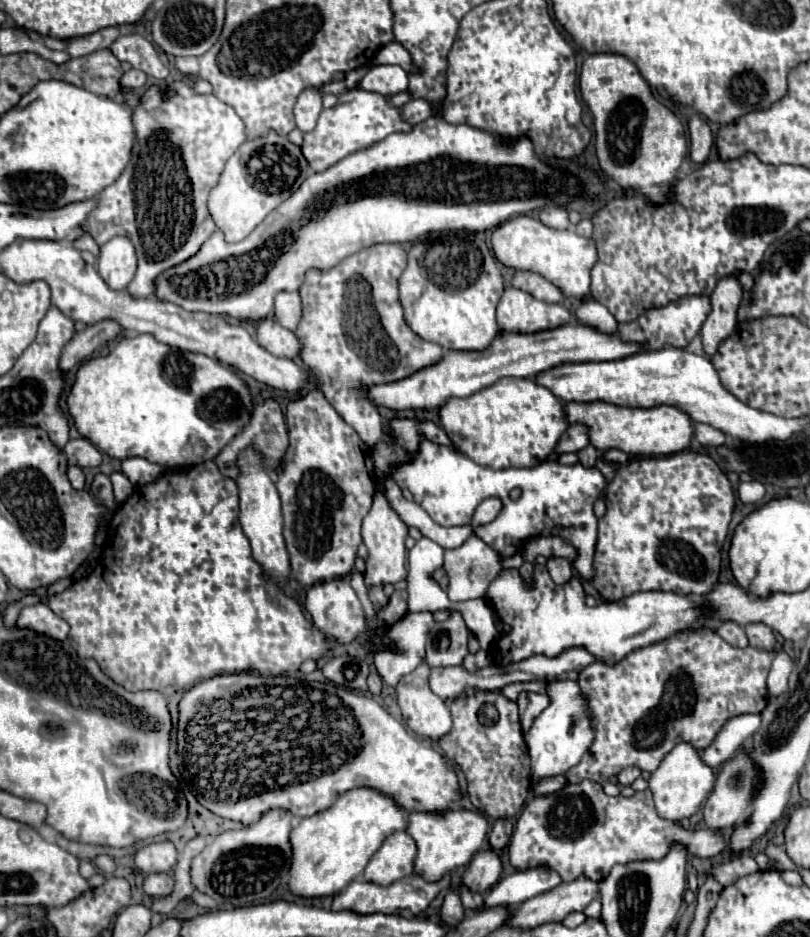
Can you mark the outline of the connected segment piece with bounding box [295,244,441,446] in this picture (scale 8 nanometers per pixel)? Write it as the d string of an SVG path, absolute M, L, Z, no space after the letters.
M375 244L369 246L337 266L321 272L311 268L305 274L303 286L299 290L303 300L303 318L295 330L295 336L301 340L301 360L309 372L317 378L319 390L325 394L329 404L337 414L365 440L365 444L375 446L381 440L381 414L379 406L367 396L369 388L375 384L387 384L403 380L427 366L433 366L441 360L441 346L435 342L425 342L403 320L403 308L397 294L397 278L401 276L407 264L407 254L401 244Z

